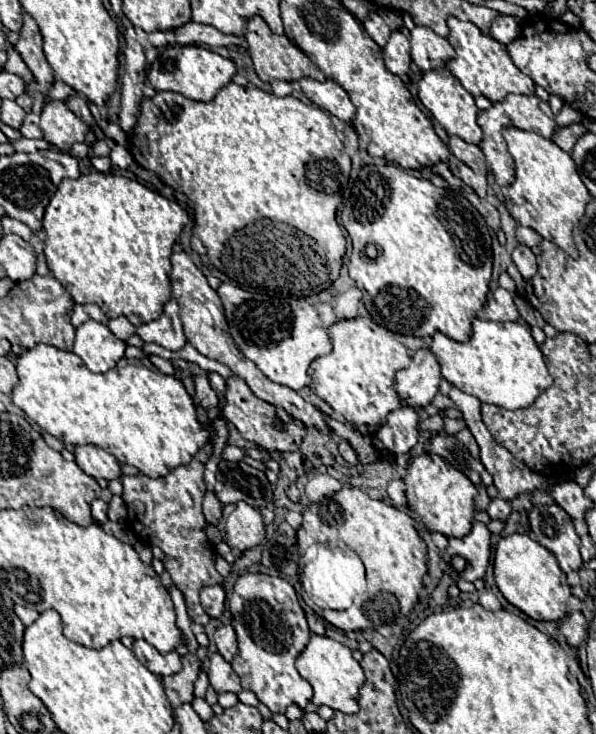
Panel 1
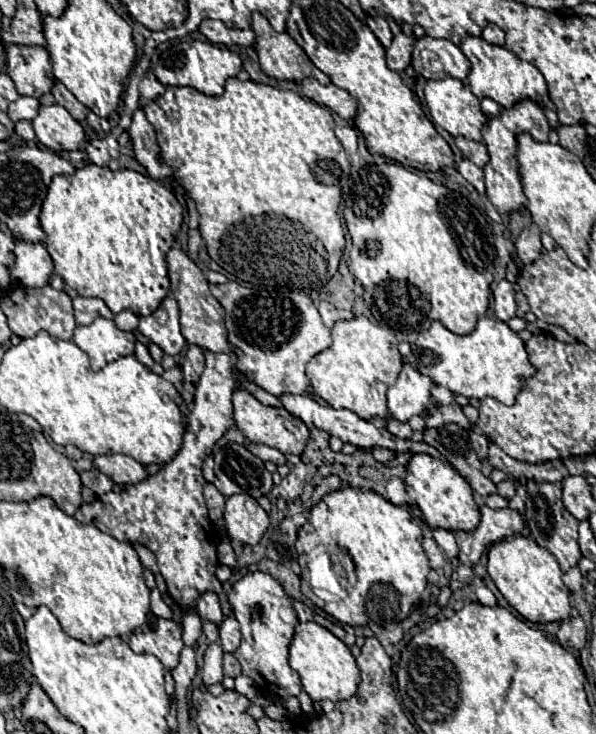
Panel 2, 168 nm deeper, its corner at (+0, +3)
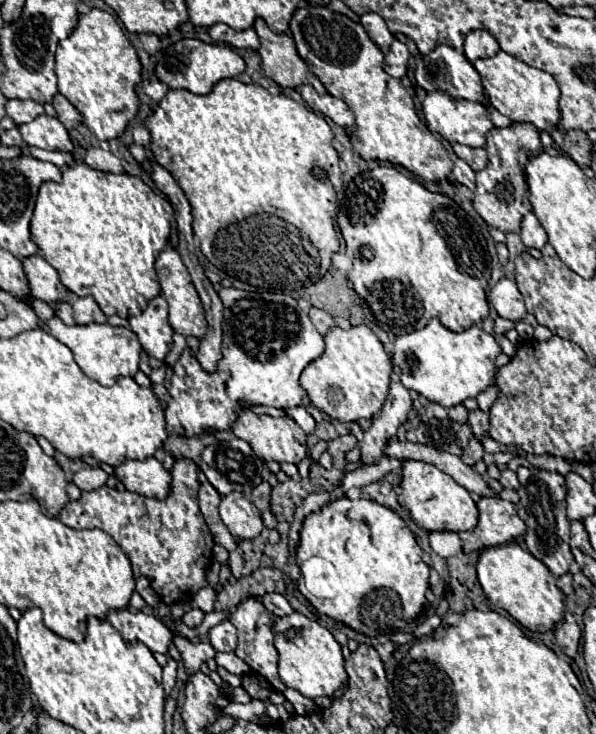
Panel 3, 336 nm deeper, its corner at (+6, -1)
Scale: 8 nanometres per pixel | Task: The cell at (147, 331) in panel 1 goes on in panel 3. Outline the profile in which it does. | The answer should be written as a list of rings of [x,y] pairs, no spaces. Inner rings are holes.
[[[156,296],[150,300],[148,308],[138,314],[128,318],[132,332],[138,336],[142,348],[146,350],[148,356],[156,360],[164,360],[166,354],[172,348],[172,326],[168,322],[168,302],[164,296]]]

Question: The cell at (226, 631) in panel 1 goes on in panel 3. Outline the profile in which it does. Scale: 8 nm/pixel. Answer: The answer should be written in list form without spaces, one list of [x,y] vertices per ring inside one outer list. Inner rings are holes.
[[[222,620],[218,626],[214,626],[210,632],[210,642],[216,648],[216,652],[234,652],[236,650],[236,628],[230,624],[230,620]]]

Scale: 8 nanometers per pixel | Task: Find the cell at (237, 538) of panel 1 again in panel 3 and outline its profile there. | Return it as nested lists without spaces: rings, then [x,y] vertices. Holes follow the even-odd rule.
[[[230,492],[222,498],[220,518],[236,540],[254,540],[264,528],[260,510],[240,492]]]

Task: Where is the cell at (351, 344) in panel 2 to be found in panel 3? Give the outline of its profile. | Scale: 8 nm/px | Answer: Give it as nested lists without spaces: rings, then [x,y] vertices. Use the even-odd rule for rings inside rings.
[[[364,324],[342,330],[334,326],[326,336],[326,350],[320,358],[310,362],[302,374],[300,384],[306,388],[310,402],[340,422],[370,420],[380,412],[390,384],[392,360],[378,336]]]

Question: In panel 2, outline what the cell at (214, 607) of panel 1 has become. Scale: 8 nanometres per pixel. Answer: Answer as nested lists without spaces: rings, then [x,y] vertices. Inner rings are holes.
[[[206,592],[202,594],[200,602],[198,602],[198,614],[202,620],[208,620],[208,622],[214,622],[214,624],[220,624],[224,614],[220,610],[220,602],[218,602],[218,596],[214,592]]]

